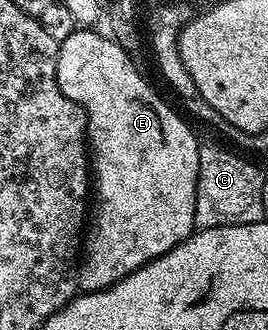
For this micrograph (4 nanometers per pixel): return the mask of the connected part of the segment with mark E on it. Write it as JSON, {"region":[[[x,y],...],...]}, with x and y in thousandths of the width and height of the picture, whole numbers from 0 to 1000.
{"region":[[[284,88],[243,112],[220,133],[220,170],[213,173],[213,252],[228,282],[257,294],[276,312],[310,321],[310,339],[325,345],[325,415],[332,436],[332,506],[347,521],[347,661],[332,676],[332,697],[317,712],[317,745],[302,761],[302,794],[295,800],[295,882],[388,882],[418,870],[437,852],[481,839],[511,815],[526,815],[556,791],[631,767],[675,730],[690,730],[731,697],[728,682],[728,609],[720,594],[735,585],[735,524],[743,521],[743,452],[746,424],[728,424],[713,385],[534,242],[526,218],[504,206],[493,170],[425,127],[396,103],[366,106],[354,88]]]}

